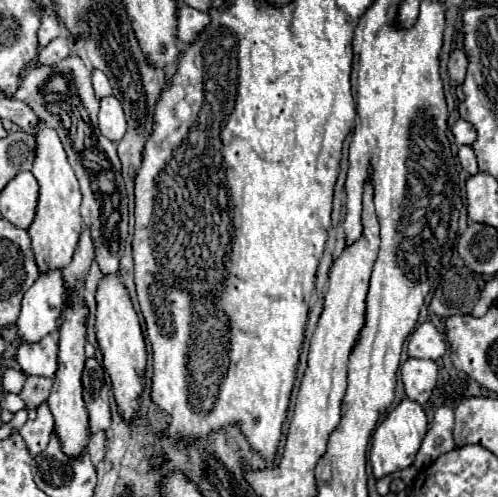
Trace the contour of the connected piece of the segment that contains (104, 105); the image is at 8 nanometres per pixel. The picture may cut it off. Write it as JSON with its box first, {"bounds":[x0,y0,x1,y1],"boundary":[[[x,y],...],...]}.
{"bounds":[98,96,126,142],"boundary":[[[116,96],[102,98],[100,114],[98,114],[98,126],[100,126],[102,134],[112,142],[118,142],[124,138],[126,116],[124,116],[122,104],[116,100]]]}

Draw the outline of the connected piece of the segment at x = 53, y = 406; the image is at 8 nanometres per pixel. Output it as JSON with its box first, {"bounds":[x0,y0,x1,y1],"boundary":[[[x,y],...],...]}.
{"bounds":[48,294,90,456],"boundary":[[[72,294],[66,300],[64,312],[62,312],[62,324],[58,328],[60,332],[60,354],[58,354],[58,372],[54,376],[54,386],[48,396],[48,406],[54,416],[54,432],[60,436],[62,448],[66,456],[80,456],[80,452],[86,450],[90,432],[88,432],[88,410],[82,400],[82,370],[84,370],[84,344],[86,344],[86,318],[88,318],[88,308],[82,302],[80,294]]]}

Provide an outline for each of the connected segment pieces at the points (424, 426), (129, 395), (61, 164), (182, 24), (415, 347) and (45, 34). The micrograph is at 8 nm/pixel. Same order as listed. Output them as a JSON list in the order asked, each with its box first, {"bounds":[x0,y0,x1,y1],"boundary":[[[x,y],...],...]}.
[{"bounds":[370,398,428,480],"boundary":[[[404,398],[398,404],[398,408],[394,408],[386,416],[386,420],[376,428],[376,432],[372,436],[370,466],[372,466],[374,478],[380,480],[388,474],[394,474],[394,472],[400,472],[400,470],[408,468],[416,458],[416,452],[420,448],[420,442],[422,442],[426,430],[428,430],[428,418],[426,418],[426,412],[422,410],[422,406]]]},{"bounds":[96,274,146,420],"boundary":[[[104,274],[98,282],[96,290],[96,338],[98,346],[104,354],[104,368],[112,378],[112,392],[118,402],[120,414],[130,420],[140,408],[142,394],[142,378],[146,372],[146,344],[142,336],[142,328],[138,322],[138,314],[132,306],[132,298],[128,288],[120,280],[120,274]]]},{"bounds":[28,122,82,272],"boundary":[[[40,122],[36,130],[36,160],[32,174],[40,184],[40,200],[36,208],[36,218],[28,230],[32,240],[32,250],[36,254],[36,264],[40,272],[48,272],[54,268],[64,268],[72,262],[72,254],[76,250],[78,236],[82,232],[82,216],[80,216],[80,186],[72,166],[66,160],[66,152],[58,134]]]},{"bounds":[176,4,210,44],"boundary":[[[186,4],[178,6],[178,30],[176,30],[176,38],[182,44],[190,44],[198,36],[198,32],[202,32],[208,24],[210,24],[210,16],[206,12],[188,8]]]},{"bounds":[408,320,446,360],"boundary":[[[430,320],[416,326],[416,330],[410,334],[408,354],[412,358],[438,360],[438,358],[444,356],[444,352],[446,352],[444,336],[438,332],[438,328]]]},{"bounds":[38,4,60,48],"boundary":[[[38,4],[38,10],[40,10],[40,20],[42,20],[40,30],[38,30],[38,42],[40,42],[40,48],[44,48],[44,44],[60,36],[60,20],[48,14],[42,4]]]}]

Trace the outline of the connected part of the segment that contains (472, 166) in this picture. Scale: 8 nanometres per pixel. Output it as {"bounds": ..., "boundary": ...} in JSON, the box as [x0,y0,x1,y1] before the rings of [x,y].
{"bounds":[456,146,478,174],"boundary":[[[460,146],[456,156],[458,156],[458,162],[462,164],[462,168],[468,174],[478,174],[478,164],[476,164],[476,156],[474,156],[472,146]]]}

